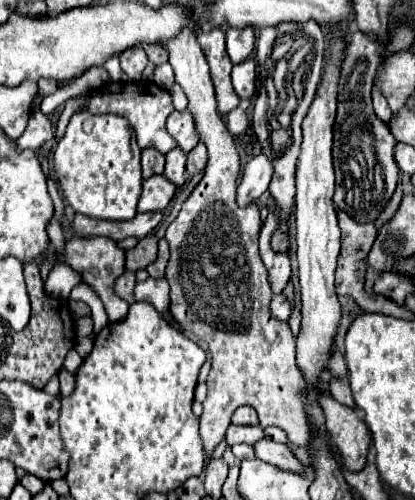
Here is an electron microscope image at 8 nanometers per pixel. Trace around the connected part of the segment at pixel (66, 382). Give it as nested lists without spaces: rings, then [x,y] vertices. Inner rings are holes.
[[[61,368],[58,376],[60,382],[60,393],[64,396],[70,395],[75,388],[74,376],[67,372],[64,368]]]

